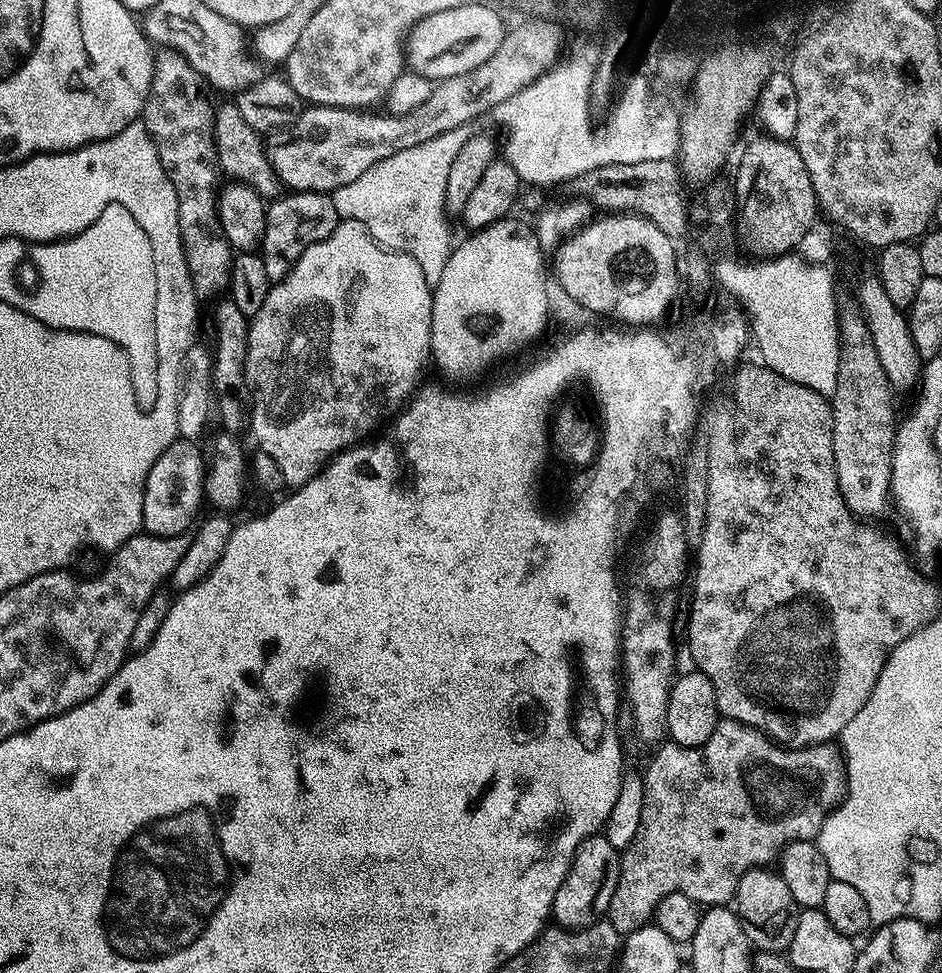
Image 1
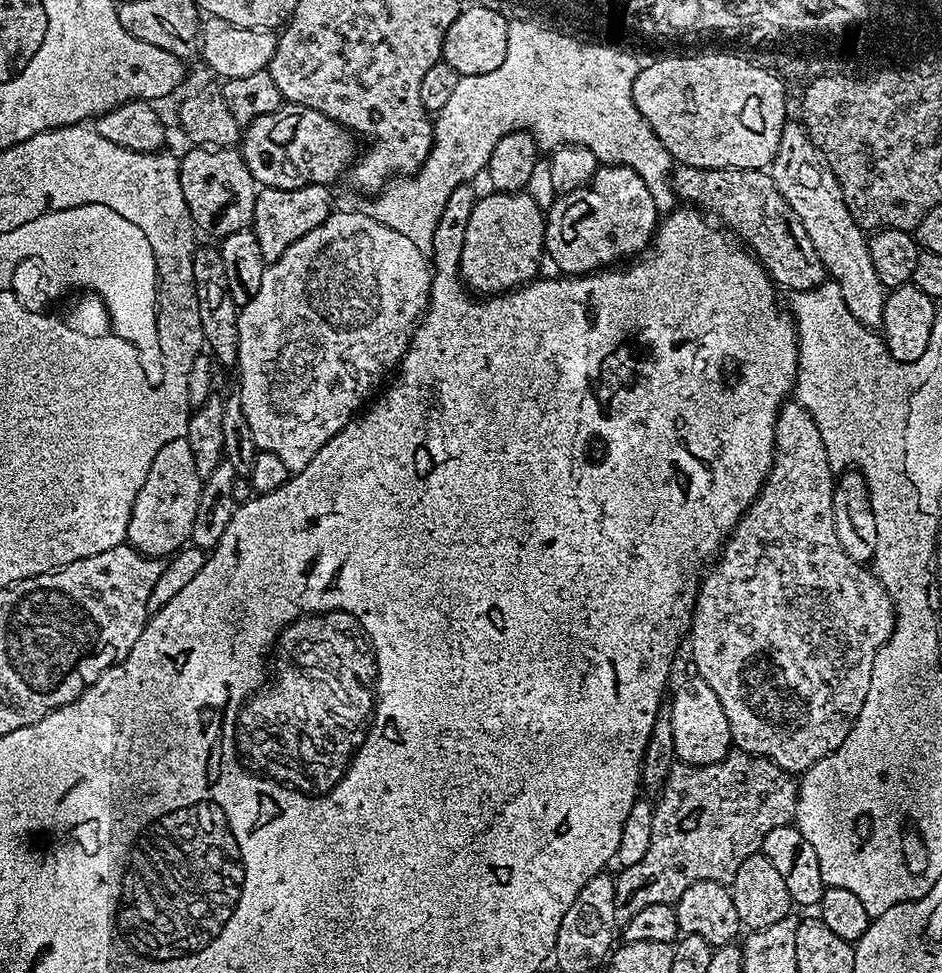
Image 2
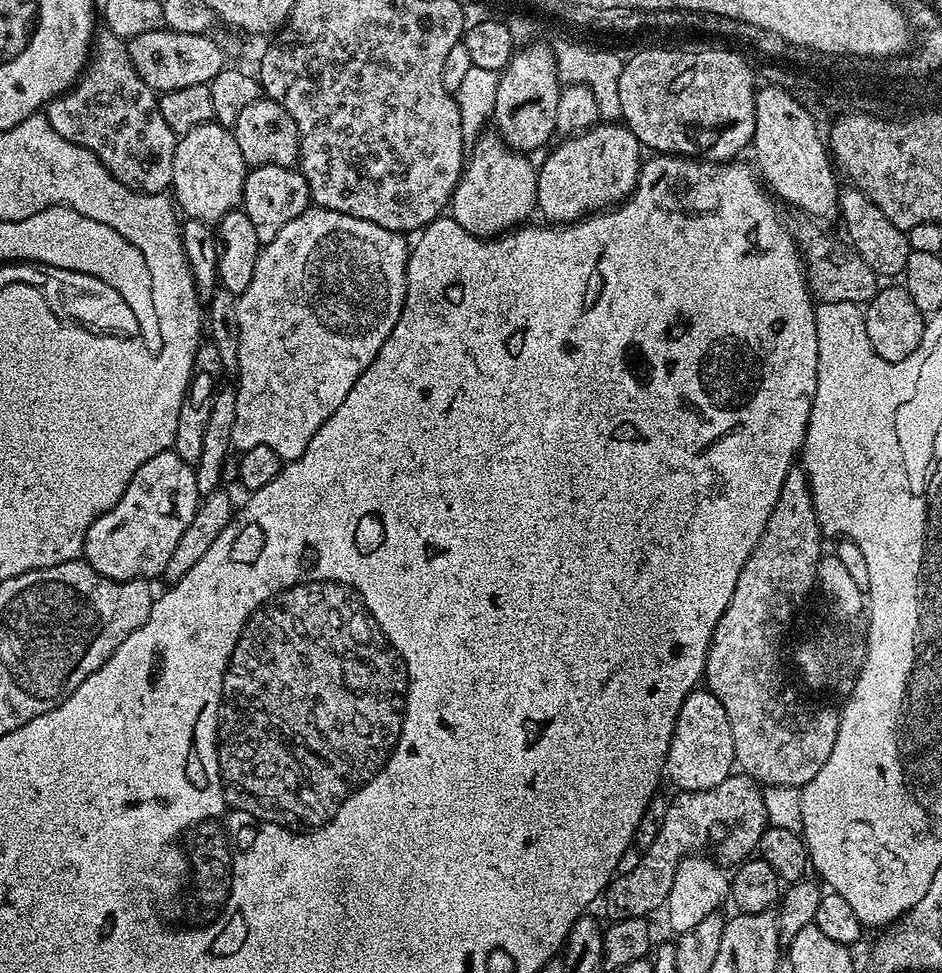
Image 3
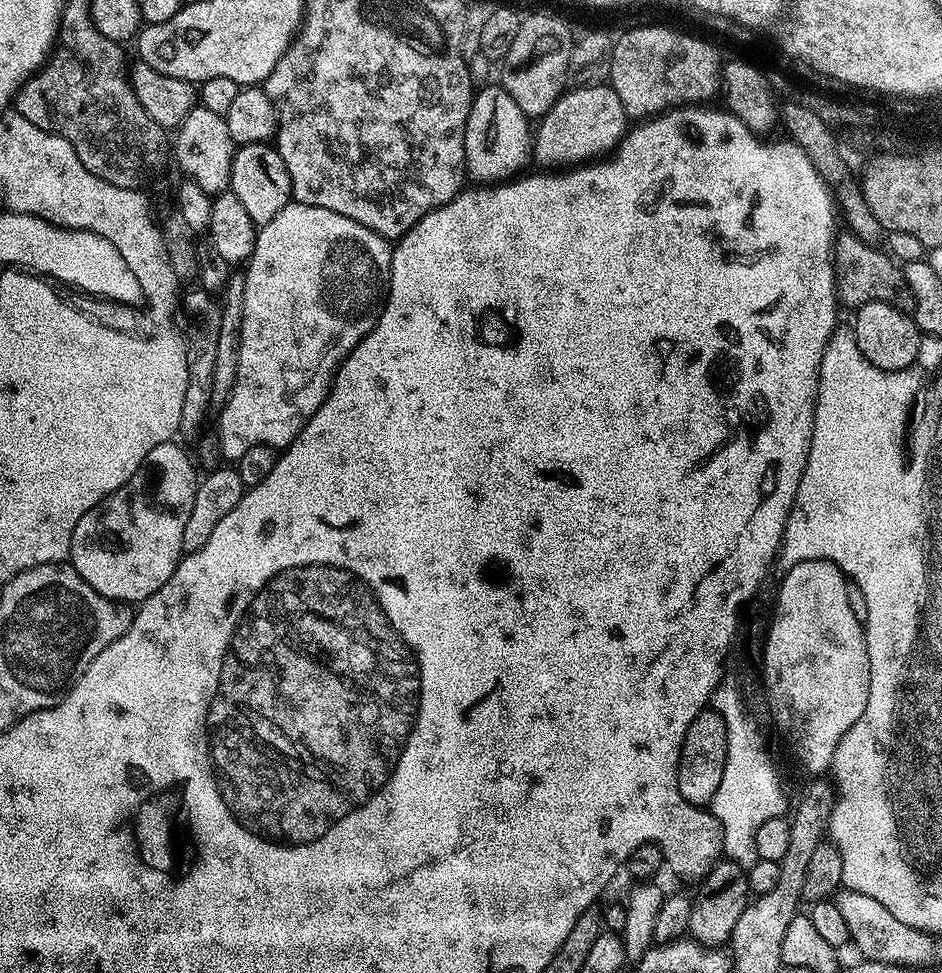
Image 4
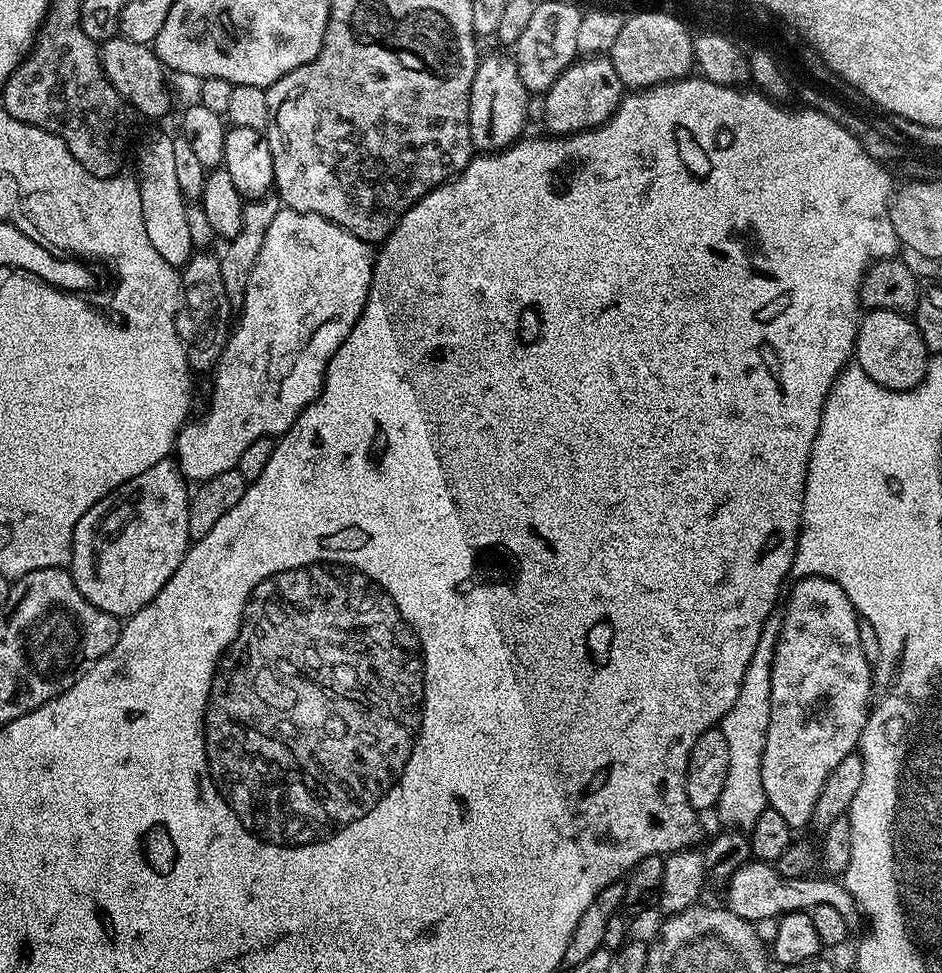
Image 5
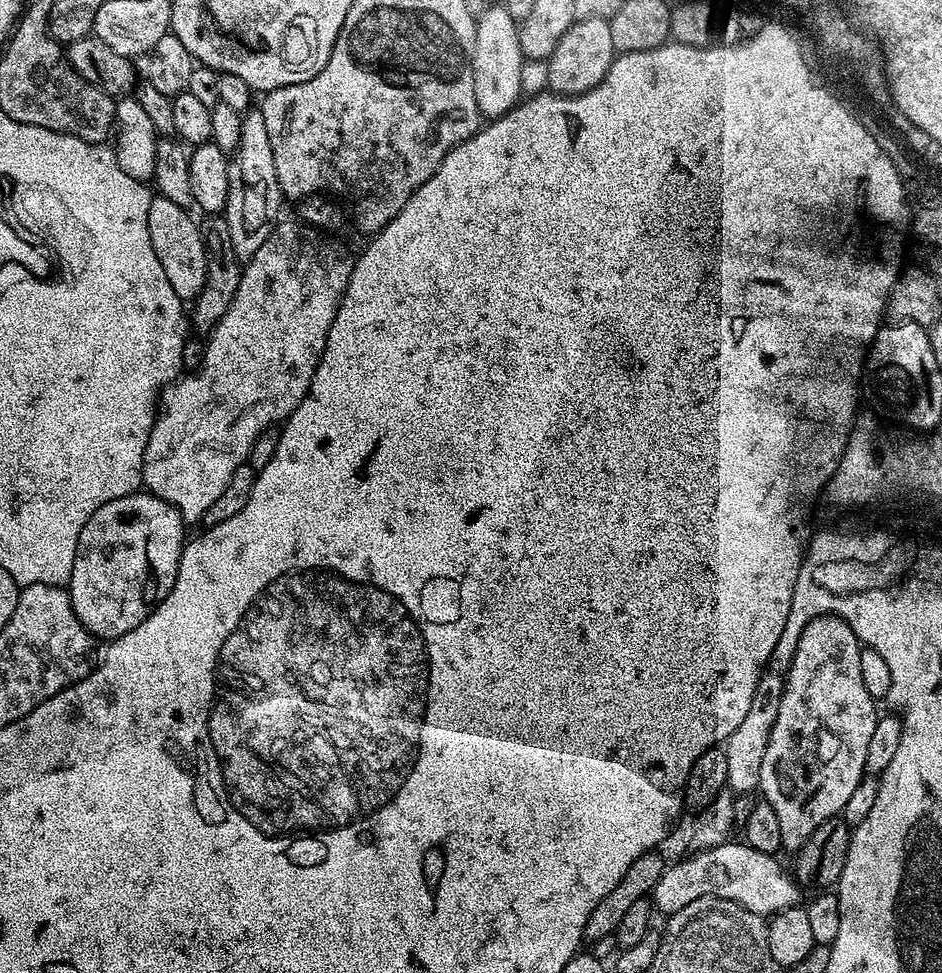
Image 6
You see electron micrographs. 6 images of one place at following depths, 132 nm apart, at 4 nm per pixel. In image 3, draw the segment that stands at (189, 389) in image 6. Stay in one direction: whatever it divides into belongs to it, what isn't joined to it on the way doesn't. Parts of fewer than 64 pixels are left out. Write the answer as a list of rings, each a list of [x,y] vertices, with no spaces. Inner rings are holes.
[[[310,206],[294,222],[286,222],[282,230],[269,242],[261,247],[258,262],[254,266],[254,278],[250,278],[250,286],[238,297],[238,377],[240,384],[236,389],[236,413],[234,414],[234,434],[232,447],[237,453],[250,450],[254,446],[270,446],[284,461],[296,460],[310,446],[310,438],[318,434],[318,426],[342,406],[346,394],[350,394],[350,386],[358,382],[360,375],[367,370],[370,362],[382,350],[382,342],[390,338],[390,330],[398,322],[404,309],[406,298],[406,266],[410,244],[401,233],[391,232],[374,222],[366,222],[362,218],[354,218],[350,214],[342,214],[334,210]]]

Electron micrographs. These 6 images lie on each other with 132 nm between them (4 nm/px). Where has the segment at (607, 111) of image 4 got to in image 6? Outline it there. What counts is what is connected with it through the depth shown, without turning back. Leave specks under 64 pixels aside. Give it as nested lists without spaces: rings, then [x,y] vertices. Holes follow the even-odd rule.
[[[602,18],[576,20],[570,30],[562,34],[558,46],[554,46],[554,54],[547,58],[548,88],[558,96],[580,96],[589,92],[598,86],[598,82],[602,82],[602,78],[606,78],[617,55],[614,38],[610,38],[608,21]]]

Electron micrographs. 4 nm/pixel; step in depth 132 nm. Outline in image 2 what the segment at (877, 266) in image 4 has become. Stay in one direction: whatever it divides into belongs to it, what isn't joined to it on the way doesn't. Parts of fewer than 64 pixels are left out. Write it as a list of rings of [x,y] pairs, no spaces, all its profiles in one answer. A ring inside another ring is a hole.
[[[681,164],[673,167],[671,183],[677,201],[695,206],[709,217],[717,216],[712,218],[760,261],[773,284],[794,293],[825,283],[826,273],[818,258],[818,250],[814,250],[802,222],[798,222],[798,214],[794,214],[786,198],[778,194],[778,186],[774,186],[767,171],[759,168],[695,168]]]

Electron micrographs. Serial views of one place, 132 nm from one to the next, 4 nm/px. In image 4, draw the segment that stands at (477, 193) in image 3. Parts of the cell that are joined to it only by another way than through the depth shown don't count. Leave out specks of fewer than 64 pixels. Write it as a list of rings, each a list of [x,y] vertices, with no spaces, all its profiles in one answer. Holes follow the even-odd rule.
[[[499,86],[484,88],[475,93],[472,98],[472,109],[466,122],[466,134],[464,135],[464,166],[469,177],[476,179],[480,186],[495,186],[501,182],[507,182],[517,174],[523,173],[524,168],[530,164],[532,156],[533,129],[530,127],[529,117],[522,110],[518,110],[518,102],[506,94],[506,90]]]

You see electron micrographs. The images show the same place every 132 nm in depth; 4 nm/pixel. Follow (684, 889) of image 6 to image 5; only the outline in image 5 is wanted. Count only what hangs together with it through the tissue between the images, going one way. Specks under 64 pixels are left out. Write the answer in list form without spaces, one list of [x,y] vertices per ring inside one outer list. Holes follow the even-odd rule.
[[[747,862],[736,869],[726,880],[726,885],[728,885],[726,907],[743,920],[775,921],[788,912],[811,912],[814,906],[834,906],[834,910],[839,910],[842,918],[846,918],[849,922],[855,921],[855,916],[858,916],[854,898],[844,889],[843,883],[820,874],[803,876],[801,880],[787,880],[771,863]]]

